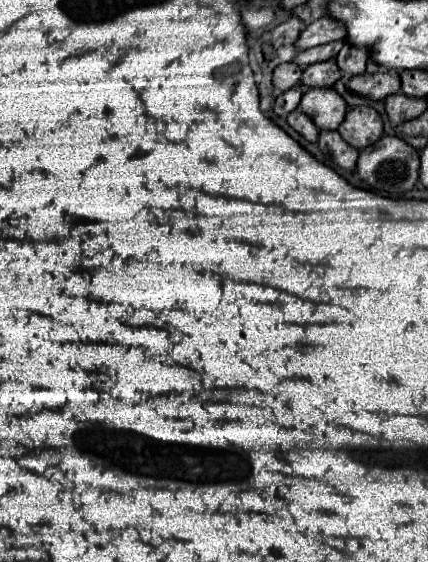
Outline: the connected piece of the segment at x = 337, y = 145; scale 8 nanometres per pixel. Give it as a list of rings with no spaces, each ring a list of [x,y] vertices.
[[[320,130],[318,142],[324,142],[326,150],[332,154],[332,158],[338,166],[342,166],[344,170],[356,168],[356,160],[358,160],[358,154],[360,154],[358,148],[352,148],[346,140],[342,140],[342,136],[338,136],[336,130],[332,130],[332,132]]]

